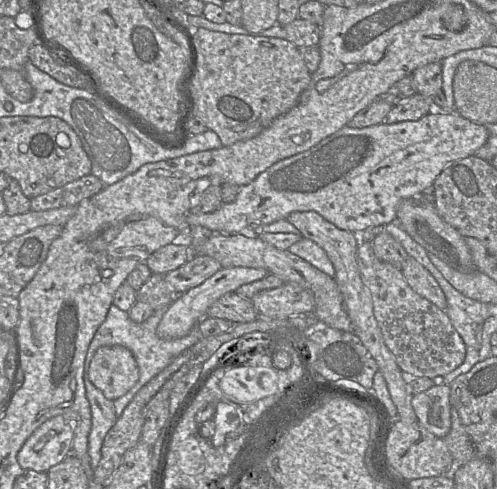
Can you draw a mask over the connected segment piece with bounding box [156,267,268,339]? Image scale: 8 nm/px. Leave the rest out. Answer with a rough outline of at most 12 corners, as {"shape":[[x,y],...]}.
{"shape":[[221,268],[176,295],[156,328],[161,339],[186,336],[214,301],[261,280],[264,269]]}

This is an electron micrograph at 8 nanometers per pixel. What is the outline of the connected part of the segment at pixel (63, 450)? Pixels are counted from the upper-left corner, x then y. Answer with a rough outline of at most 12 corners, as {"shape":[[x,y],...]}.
{"shape":[[73,422],[41,424],[17,454],[24,470],[46,472],[72,452]]}

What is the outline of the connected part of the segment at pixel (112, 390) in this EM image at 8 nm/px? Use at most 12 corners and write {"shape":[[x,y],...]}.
{"shape":[[102,346],[89,379],[109,400],[138,381],[132,352]]}

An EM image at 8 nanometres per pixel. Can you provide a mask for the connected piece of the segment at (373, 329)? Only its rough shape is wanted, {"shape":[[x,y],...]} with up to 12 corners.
{"shape":[[314,211],[286,219],[331,260],[353,333],[378,364],[398,418],[418,422],[357,264],[358,236]]}

